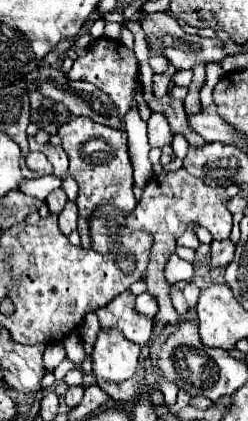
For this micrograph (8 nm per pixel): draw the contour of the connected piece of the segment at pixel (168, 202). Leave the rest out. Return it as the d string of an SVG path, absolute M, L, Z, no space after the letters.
M186 169L154 175L148 181L148 185L144 187L142 199L138 201L134 213L130 213L128 217L122 217L112 205L104 205L92 215L92 221L90 221L90 233L94 237L92 249L102 255L112 253L112 249L116 245L116 237L108 231L110 221L120 223L120 227L124 227L128 231L148 231L152 235L154 243L150 249L150 261L148 261L148 267L144 273L144 283L146 283L146 291L152 297L156 297L156 301L158 301L158 313L154 317L154 327L176 325L180 321L180 315L172 307L172 301L170 301L170 285L164 277L164 265L166 265L168 257L174 253L176 239L186 231L188 223L200 223L202 227L206 227L212 233L214 241L228 239L228 235L232 231L232 215L226 209L226 189L210 187L202 179L186 173Z

